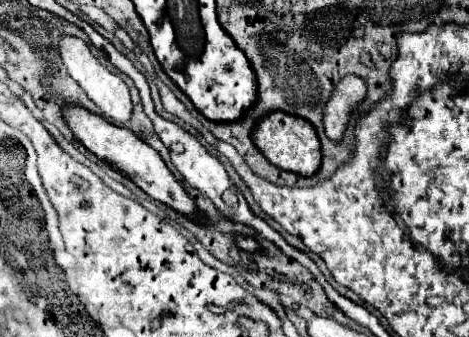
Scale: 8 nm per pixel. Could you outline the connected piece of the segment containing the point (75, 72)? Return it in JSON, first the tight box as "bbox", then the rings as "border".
{"bbox":[59,36,133,124],"border":[[[63,36],[61,44],[59,44],[59,54],[61,54],[61,60],[63,60],[65,68],[69,70],[69,76],[85,90],[85,94],[95,102],[95,106],[101,110],[101,114],[107,120],[115,122],[115,124],[127,124],[129,118],[131,118],[133,104],[131,104],[129,88],[125,86],[121,76],[109,72],[103,64],[99,64],[97,58],[91,54],[89,46],[83,40],[79,40],[79,38]]]}

